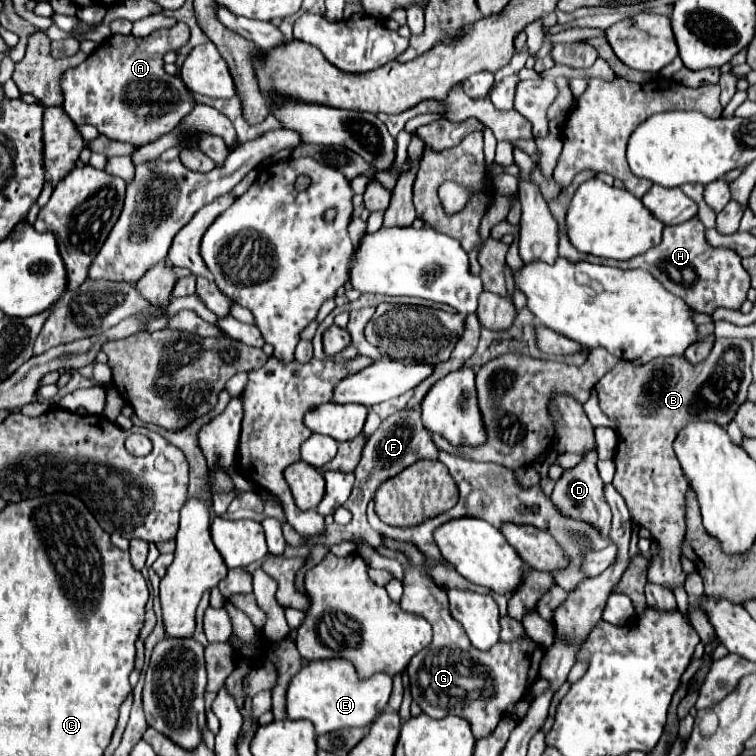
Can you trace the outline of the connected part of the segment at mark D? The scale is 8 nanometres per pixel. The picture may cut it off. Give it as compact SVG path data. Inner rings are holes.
M597 448L587 450L587 454L581 454L581 462L563 472L563 476L555 484L551 498L553 498L555 506L559 510L563 510L563 514L569 514L573 518L579 518L579 520L585 520L585 522L597 526L603 536L609 534L611 510L603 498L603 480L599 478L599 472L597 472Z

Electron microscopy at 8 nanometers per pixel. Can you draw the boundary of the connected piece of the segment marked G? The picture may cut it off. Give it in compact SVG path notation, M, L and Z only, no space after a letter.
M383 538L383 546L405 554L409 560L409 568L405 568L403 576L405 592L399 602L401 608L405 612L423 616L433 626L433 642L415 654L407 668L413 700L431 718L445 718L455 714L471 722L475 738L489 736L497 722L505 716L507 706L517 704L537 680L545 654L543 648L527 634L523 634L513 642L499 640L495 646L491 646L491 650L475 650L463 626L459 626L459 622L455 622L449 612L447 590L439 586L431 576L431 570L439 564L447 568L453 566L447 560L431 562L431 558L423 558L423 552L415 550L415 546L407 546L407 542L393 542L393 538Z

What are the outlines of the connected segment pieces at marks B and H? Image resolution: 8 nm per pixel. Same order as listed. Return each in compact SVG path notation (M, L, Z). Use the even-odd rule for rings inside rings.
M717 338L711 354L699 364L687 362L685 356L657 358L639 368L621 360L597 382L599 406L609 420L617 422L619 430L619 444L613 458L617 466L613 486L623 494L633 522L647 528L651 536L661 542L661 554L651 556L649 582L667 590L683 586L687 576L681 568L679 556L685 534L683 502L689 484L685 482L679 460L675 458L673 440L691 420L713 420L727 426L737 408L747 400L751 360L753 352L749 340Z
M699 218L687 220L677 226L667 226L663 230L663 240L659 246L653 246L641 256L635 256L631 260L619 262L609 258L599 258L591 254L579 254L575 246L569 246L569 238L565 234L559 236L559 256L569 258L571 262L587 260L595 264L607 264L607 266L619 266L619 268L643 268L649 270L671 294L683 298L687 306L695 312L711 314L717 306L723 308L735 308L739 310L741 304L747 300L749 290L749 274L741 264L741 256L735 254L729 248L713 248L705 242L705 226Z

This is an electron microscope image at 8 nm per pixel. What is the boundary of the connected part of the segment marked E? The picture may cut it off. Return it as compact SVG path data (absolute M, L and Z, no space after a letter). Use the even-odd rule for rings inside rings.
M343 658L307 662L291 680L287 690L287 718L311 720L317 734L343 728L369 728L373 720L387 708L391 696L391 676L375 674L359 680L355 666Z

